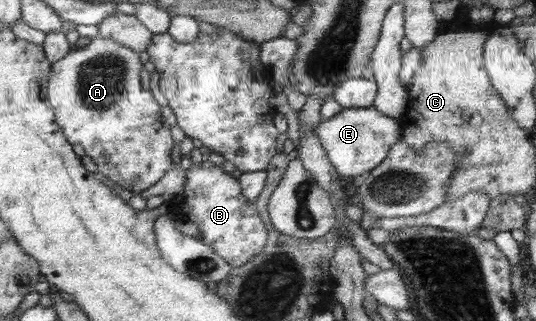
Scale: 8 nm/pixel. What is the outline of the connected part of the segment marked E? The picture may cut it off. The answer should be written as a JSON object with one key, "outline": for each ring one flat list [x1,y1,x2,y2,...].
{"outline":[[376,106,361,108,343,108,332,119,322,120,317,128,318,135,328,152,332,165,345,181,356,179,376,166,387,157,392,145,402,138,401,119,387,116]]}

